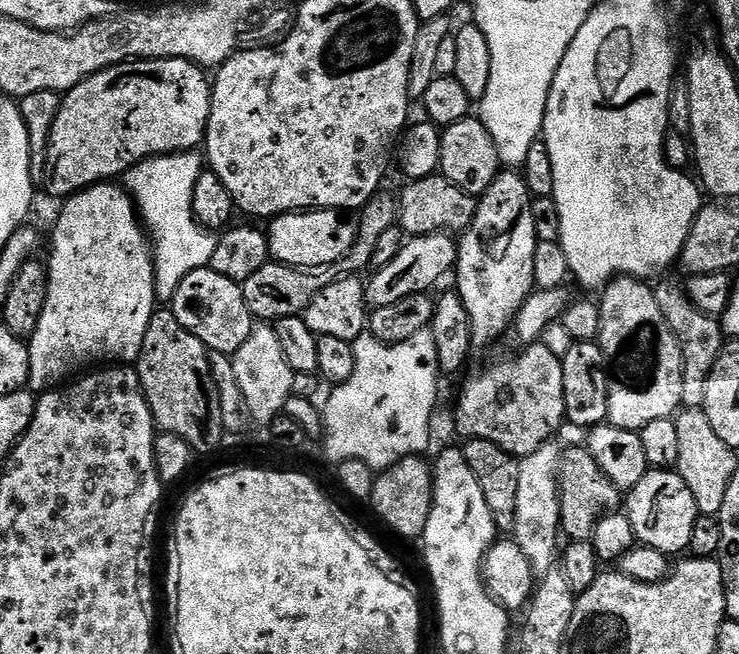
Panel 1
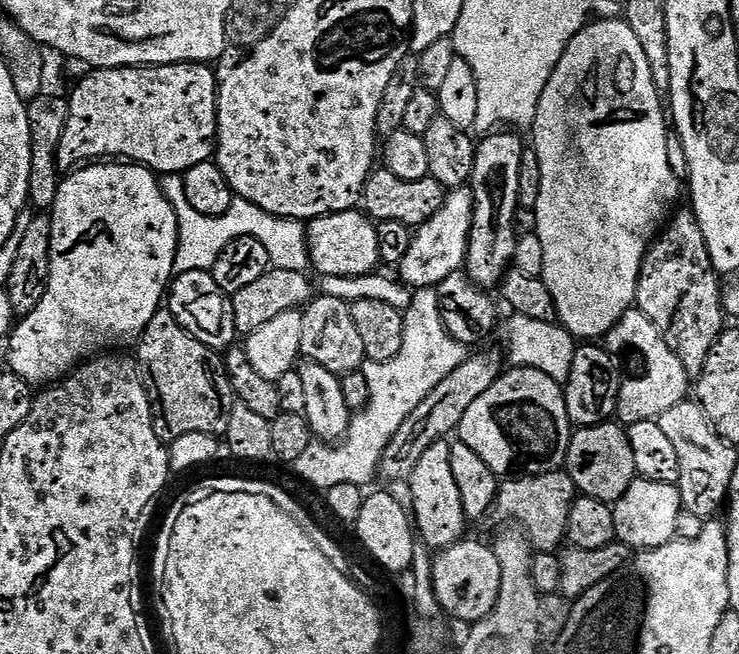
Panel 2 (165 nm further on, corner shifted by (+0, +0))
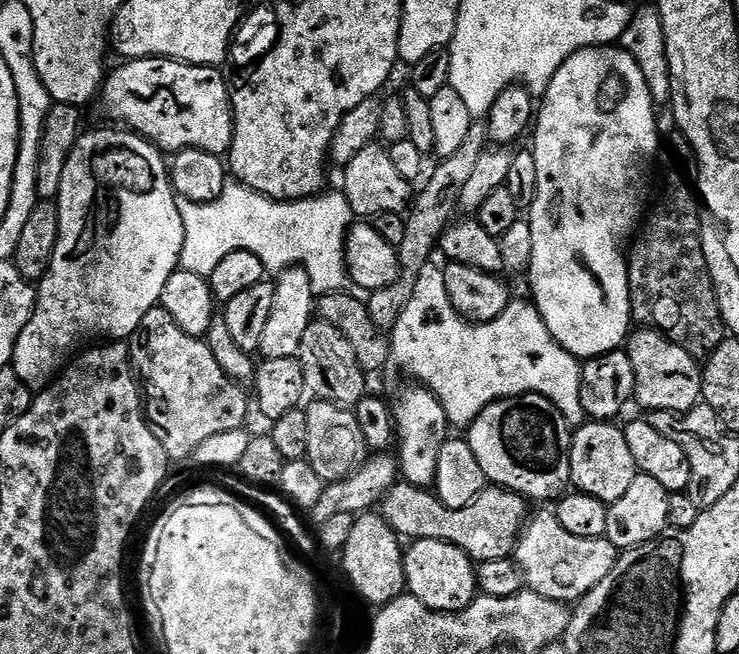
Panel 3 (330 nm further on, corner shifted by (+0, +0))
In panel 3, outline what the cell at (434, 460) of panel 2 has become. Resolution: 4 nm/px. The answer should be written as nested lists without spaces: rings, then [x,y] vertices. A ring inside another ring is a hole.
[[[423,386],[415,387],[398,389],[396,397],[390,400],[398,448],[400,444],[399,475],[405,484],[431,489],[438,474],[438,454],[442,454],[442,446],[450,438],[450,425],[446,410],[442,410],[442,402],[438,402],[435,394]]]

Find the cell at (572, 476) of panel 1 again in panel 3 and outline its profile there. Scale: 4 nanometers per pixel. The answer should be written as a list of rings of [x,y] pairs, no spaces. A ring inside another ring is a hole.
[[[397,482],[384,496],[382,515],[401,538],[450,542],[462,549],[473,562],[479,562],[507,560],[515,553],[516,541],[530,516],[528,507],[530,504],[525,497],[508,488],[485,486],[470,506],[451,508],[436,497],[435,491]]]

